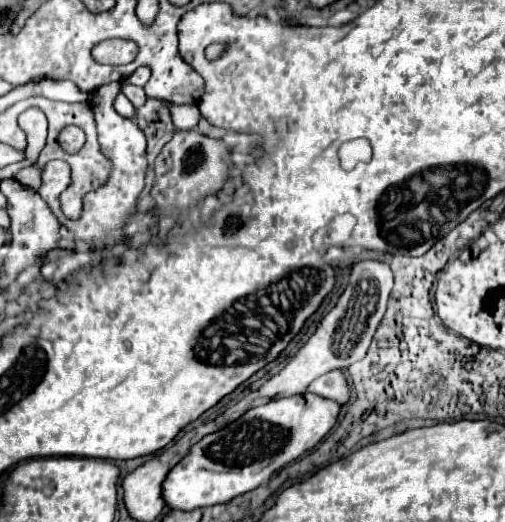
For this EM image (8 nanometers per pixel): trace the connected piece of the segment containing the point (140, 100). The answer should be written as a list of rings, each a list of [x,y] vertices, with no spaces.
[[[123,84],[121,92],[131,100],[131,104],[133,104],[135,108],[141,108],[141,106],[145,104],[145,100],[147,100],[143,88],[137,88],[137,86],[131,86],[131,84]]]

